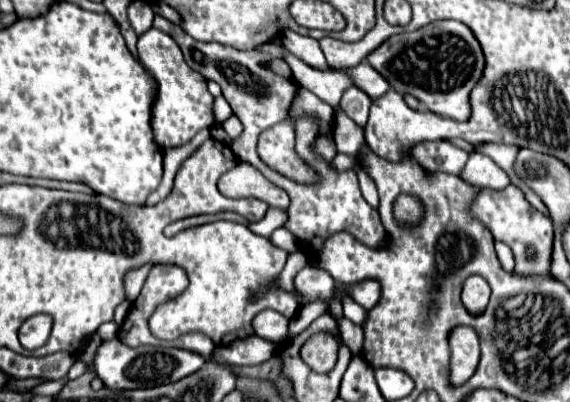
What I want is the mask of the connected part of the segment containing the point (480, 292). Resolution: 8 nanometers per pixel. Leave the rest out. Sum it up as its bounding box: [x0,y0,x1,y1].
[461,275,491,315]

